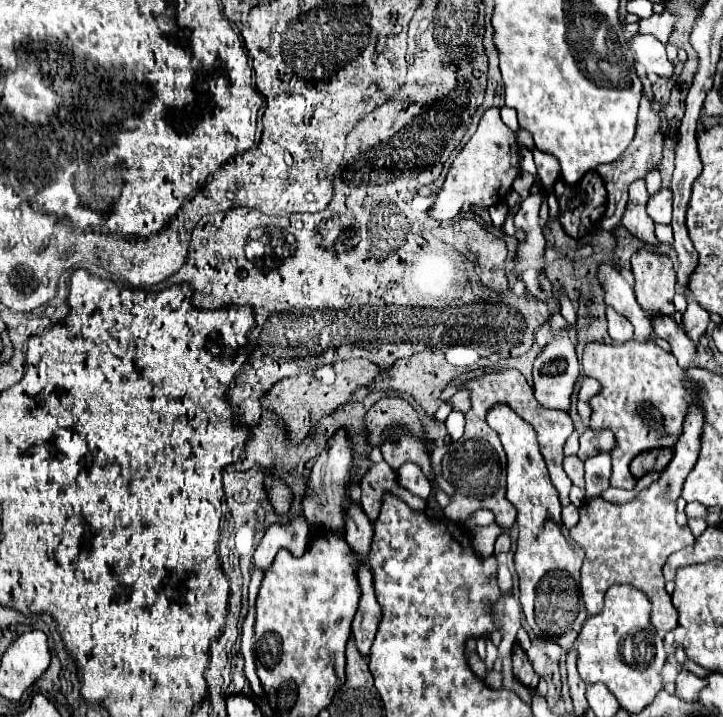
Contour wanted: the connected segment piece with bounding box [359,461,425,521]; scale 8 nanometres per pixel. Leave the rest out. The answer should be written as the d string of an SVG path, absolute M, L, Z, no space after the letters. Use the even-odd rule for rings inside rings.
M385 461L371 465L369 471L363 475L359 487L363 491L361 505L363 505L363 509L365 509L365 513L371 521L375 521L377 515L379 515L381 497L383 497L385 491L391 491L393 495L401 497L415 511L425 509L425 501L421 497L415 497L413 493L407 493L407 489L401 489L399 481L395 481L395 471L389 469L389 465Z

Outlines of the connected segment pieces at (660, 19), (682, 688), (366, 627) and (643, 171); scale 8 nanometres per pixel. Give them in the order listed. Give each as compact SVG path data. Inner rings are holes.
M663 11L661 15L653 13L649 19L641 19L639 21L639 25L641 25L639 33L651 33L661 43L667 43L671 33L673 33L673 29L675 29L675 21L677 21L677 15L673 15L669 11Z
M683 669L677 675L675 685L677 685L675 695L679 695L683 701L697 701L699 699L699 693L707 687L707 679L701 679L701 677L693 675L691 671Z
M365 565L359 569L359 585L361 585L363 597L361 597L357 615L353 619L351 631L353 631L355 645L359 647L359 653L363 657L367 657L371 643L375 639L377 625L381 621L381 609L379 609L379 603L375 599L375 591L373 591L373 575Z
M645 95L641 97L641 105L639 105L639 123L637 123L637 133L635 133L635 139L633 139L633 145L631 145L631 153L625 153L623 157L619 157L615 163L607 163L607 165L599 165L597 173L601 175L601 179L605 181L605 187L607 187L607 211L605 211L605 217L599 221L599 227L605 229L605 231L613 231L623 213L625 213L625 205L627 205L627 189L633 181L637 179L643 179L649 171L657 169L661 165L661 159L663 159L663 121L661 121L661 115L659 111L655 111L655 101L647 99Z

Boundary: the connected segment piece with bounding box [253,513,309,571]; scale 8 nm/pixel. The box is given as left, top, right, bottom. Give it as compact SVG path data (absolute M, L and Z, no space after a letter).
M303 513L293 517L287 523L275 523L267 527L259 547L255 549L253 563L259 565L263 571L273 563L279 549L291 549L293 555L301 555L309 543L309 523Z

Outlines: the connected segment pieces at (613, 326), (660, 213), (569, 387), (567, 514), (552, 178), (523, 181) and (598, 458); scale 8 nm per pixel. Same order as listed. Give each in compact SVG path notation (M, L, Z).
M607 307L607 321L609 321L609 335L613 341L627 343L633 339L633 325L613 307Z
M661 189L661 193L653 195L647 203L647 213L655 223L671 223L671 191L669 189Z
M555 311L555 315L550 317L551 339L545 347L545 351L535 359L533 363L533 389L535 389L535 399L547 407L547 409L559 409L567 411L571 409L571 393L575 389L575 383L581 377L575 345L571 343L567 335L567 321L561 317L560 311Z
M575 505L563 507L563 523L565 523L565 527L571 529L573 525L577 525L577 521L579 521L579 509Z
M535 149L533 151L533 157L535 157L535 165L537 165L537 175L541 179L541 183L545 187L553 187L553 183L557 181L559 177L559 161L555 161L555 157Z
M520 172L513 182L512 189L515 190L522 199L530 195L530 188L534 184L534 177L527 172Z
M607 452L598 453L585 461L585 481L587 481L587 497L595 497L609 487L612 460Z

